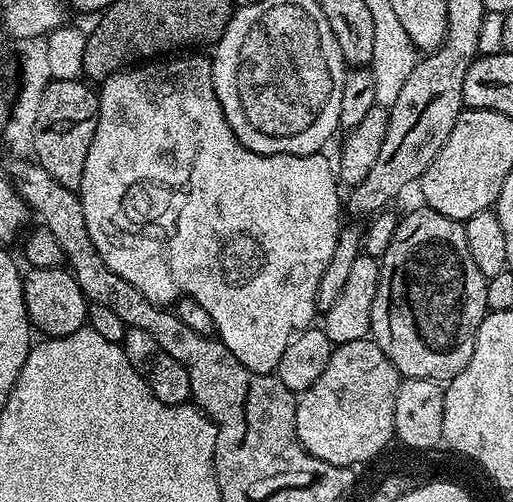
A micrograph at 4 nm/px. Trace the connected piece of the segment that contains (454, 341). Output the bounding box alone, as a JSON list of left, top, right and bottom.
[370,208,489,380]

